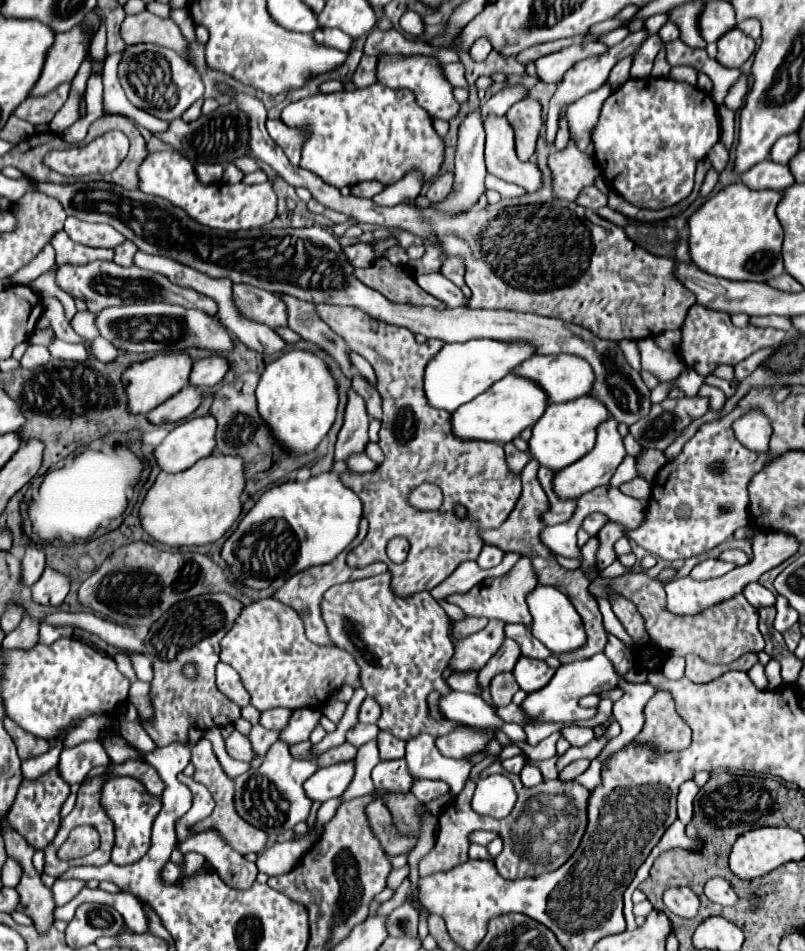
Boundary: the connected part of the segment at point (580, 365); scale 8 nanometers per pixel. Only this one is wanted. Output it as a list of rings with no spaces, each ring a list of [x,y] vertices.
[[[549,355],[549,357],[529,357],[527,361],[523,361],[521,365],[517,365],[513,371],[513,375],[525,377],[529,381],[535,381],[547,395],[549,403],[565,403],[565,401],[573,401],[579,399],[581,395],[587,395],[593,383],[593,371],[589,367],[587,361],[573,357],[573,355]]]

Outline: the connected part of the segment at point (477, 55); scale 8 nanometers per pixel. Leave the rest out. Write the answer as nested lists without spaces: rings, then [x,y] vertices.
[[[479,39],[479,41],[475,41],[475,45],[473,45],[473,49],[471,49],[469,53],[471,53],[471,59],[473,59],[473,61],[481,63],[481,61],[485,61],[485,57],[489,55],[489,51],[491,51],[491,45],[489,45],[489,41],[485,41],[485,39]]]

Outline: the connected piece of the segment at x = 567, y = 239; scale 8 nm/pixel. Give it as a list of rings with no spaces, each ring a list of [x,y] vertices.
[[[217,83],[217,91],[231,97],[231,101],[245,113],[247,125],[249,125],[251,157],[255,157],[259,163],[267,163],[269,167],[273,167],[289,185],[309,189],[313,199],[317,199],[323,207],[345,213],[347,217],[355,219],[357,223],[375,223],[375,225],[383,225],[383,227],[405,229],[419,237],[437,233],[447,255],[457,255],[457,253],[463,255],[465,265],[467,265],[465,283],[469,285],[469,289],[473,293],[469,307],[507,309],[507,311],[557,317],[557,319],[563,319],[569,323],[577,323],[601,339],[637,341],[637,339],[645,339],[645,337],[655,337],[669,329],[679,329],[681,321],[685,319],[687,309],[695,303],[693,293],[689,293],[689,289],[685,289],[675,279],[675,275],[673,275],[675,263],[669,257],[657,257],[657,255],[645,251],[643,247],[639,247],[637,243],[627,239],[627,235],[621,227],[601,219],[595,211],[591,211],[587,207],[579,207],[575,201],[553,199],[553,201],[537,203],[537,205],[517,205],[517,207],[501,207],[501,209],[485,209],[485,211],[471,209],[469,213],[451,217],[451,215],[443,215],[435,209],[415,209],[415,207],[409,207],[407,203],[399,203],[395,207],[381,207],[365,197],[355,197],[355,195],[343,197],[337,187],[327,185],[315,173],[301,169],[301,167],[293,167],[287,161],[285,153],[277,147],[277,143],[269,137],[269,133],[265,129],[267,111],[257,97],[251,97],[247,93],[237,93],[227,83]]]

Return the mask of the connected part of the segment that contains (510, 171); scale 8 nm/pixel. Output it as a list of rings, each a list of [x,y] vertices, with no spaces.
[[[487,117],[485,121],[485,163],[487,171],[503,181],[517,183],[529,193],[543,187],[543,175],[537,163],[523,163],[515,155],[513,129],[505,117]]]

